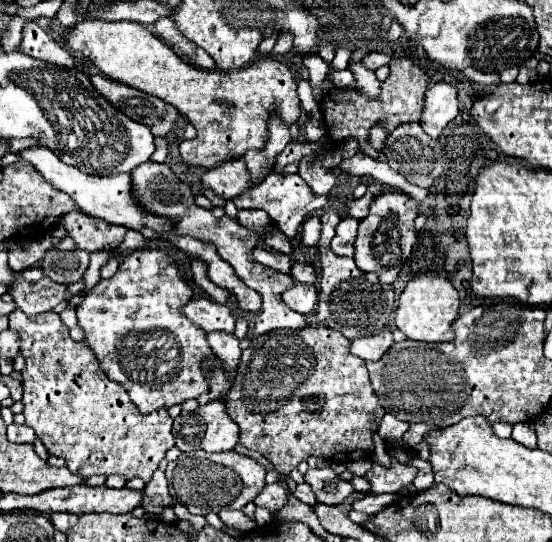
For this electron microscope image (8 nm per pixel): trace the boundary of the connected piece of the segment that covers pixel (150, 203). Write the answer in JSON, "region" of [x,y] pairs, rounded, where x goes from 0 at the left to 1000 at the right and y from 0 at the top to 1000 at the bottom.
{"region":[[[259,299],[252,310],[245,310],[237,321],[237,332],[245,332],[245,362],[252,362],[252,376],[259,376],[259,384],[266,384],[266,391],[281,391],[281,399],[295,399],[303,406],[313,410],[313,432],[317,435],[350,435],[361,439],[375,450],[386,450],[397,465],[397,472],[415,483],[426,498],[426,506],[458,535],[466,535],[476,546],[476,565],[473,576],[462,587],[458,598],[458,620],[491,613],[491,609],[505,609],[505,605],[527,605],[527,609],[545,609],[556,601],[556,590],[549,579],[531,576],[527,568],[520,568],[509,554],[509,539],[516,531],[527,531],[527,520],[534,520],[531,509],[502,502],[495,494],[484,494],[476,487],[466,487],[458,480],[458,446],[473,446],[473,432],[469,428],[455,428],[451,421],[440,421],[429,406],[404,399],[404,402],[389,402],[382,395],[382,387],[368,387],[361,380],[353,380],[350,373],[350,354],[342,347],[342,339],[328,336],[313,314],[303,303],[284,303],[284,299]]]}

